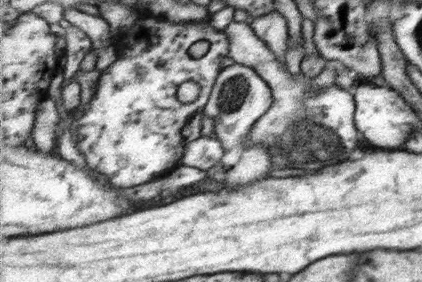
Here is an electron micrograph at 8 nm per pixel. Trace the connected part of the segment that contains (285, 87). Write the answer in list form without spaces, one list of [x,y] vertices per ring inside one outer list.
[[[245,21],[230,22],[224,31],[231,41],[229,61],[252,67],[260,77],[268,82],[272,89],[274,103],[270,111],[252,125],[244,147],[254,144],[266,144],[276,167],[298,167],[300,170],[326,169],[330,165],[340,165],[348,161],[360,145],[364,145],[364,133],[360,133],[355,122],[357,108],[353,89],[342,90],[333,85],[321,93],[311,91],[311,79],[302,73],[294,76],[288,73],[286,66],[258,37],[251,24]]]

